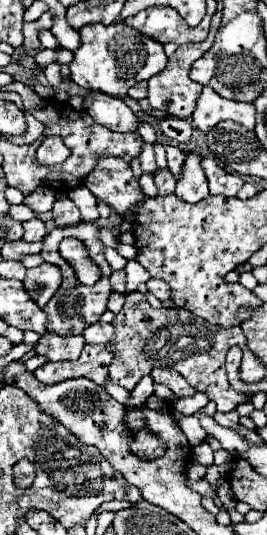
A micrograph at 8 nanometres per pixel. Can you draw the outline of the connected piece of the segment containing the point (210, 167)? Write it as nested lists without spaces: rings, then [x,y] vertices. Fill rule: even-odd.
[[[212,159],[202,161],[204,173],[210,183],[210,193],[212,195],[224,195],[224,197],[236,197],[236,193],[242,189],[244,181],[236,173],[224,171],[220,165],[216,165]]]

